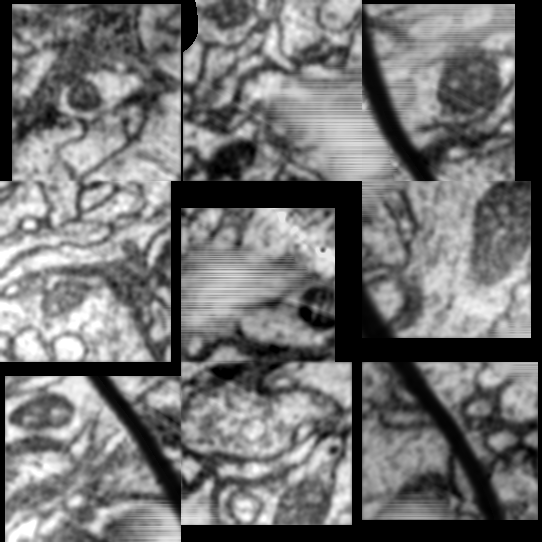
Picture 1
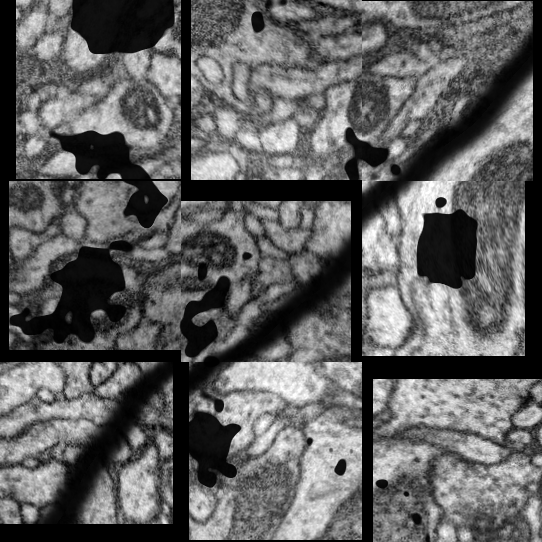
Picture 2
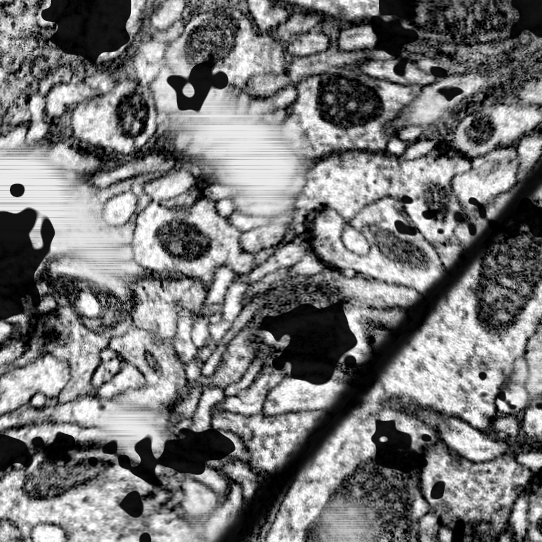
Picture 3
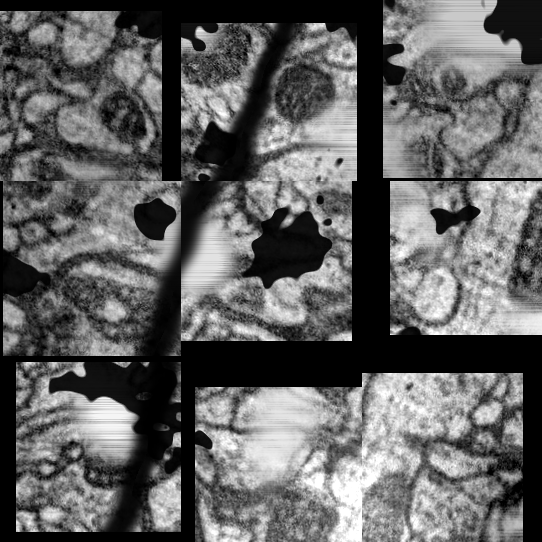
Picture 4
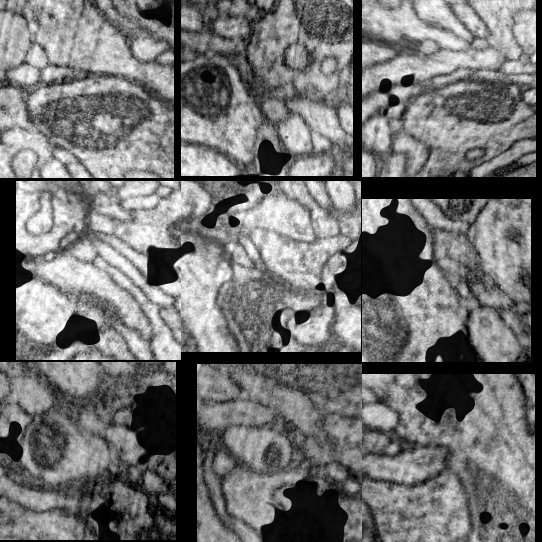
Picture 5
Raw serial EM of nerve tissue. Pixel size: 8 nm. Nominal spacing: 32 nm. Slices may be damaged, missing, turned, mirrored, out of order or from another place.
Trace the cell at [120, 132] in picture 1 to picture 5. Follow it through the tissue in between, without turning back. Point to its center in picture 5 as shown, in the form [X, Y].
[249, 498]

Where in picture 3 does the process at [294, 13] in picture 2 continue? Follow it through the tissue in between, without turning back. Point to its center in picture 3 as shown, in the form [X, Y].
[266, 13]

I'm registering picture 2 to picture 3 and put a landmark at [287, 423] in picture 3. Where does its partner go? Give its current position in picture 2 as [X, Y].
[233, 405]

